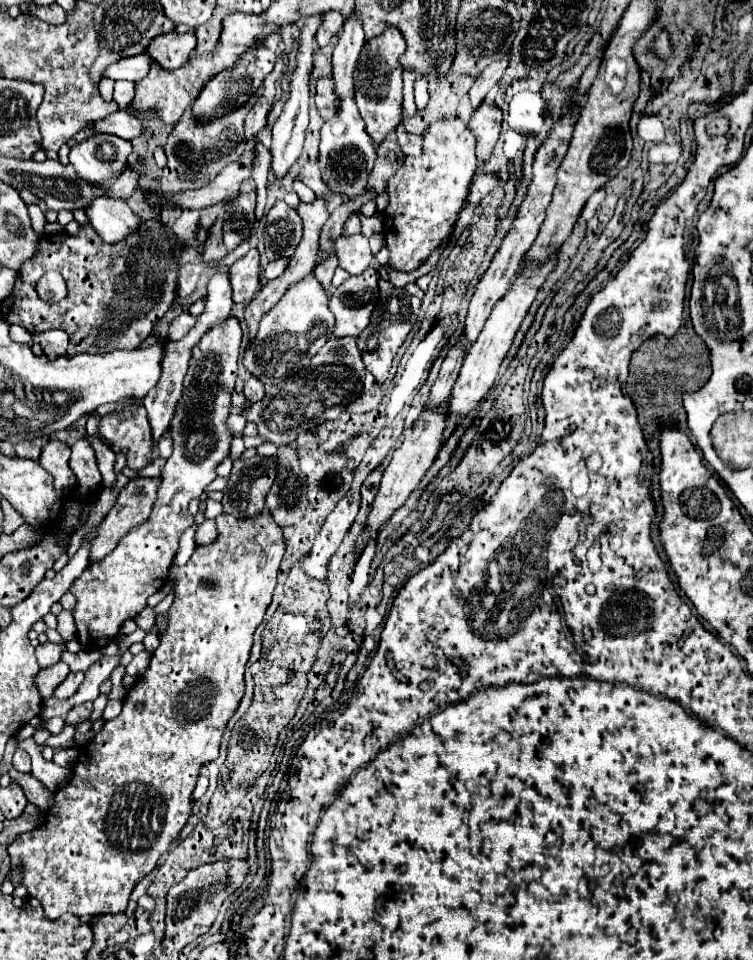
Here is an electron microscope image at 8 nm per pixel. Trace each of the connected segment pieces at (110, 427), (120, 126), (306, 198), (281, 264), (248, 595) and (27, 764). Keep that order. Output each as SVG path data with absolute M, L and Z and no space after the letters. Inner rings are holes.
M129 404L123 412L113 412L101 418L99 434L115 454L123 452L127 464L149 464L151 456L151 428L143 404Z
M119 110L119 112L107 116L105 120L97 120L95 132L107 132L107 134L115 134L123 140L133 140L133 138L145 134L145 126L139 116Z
M295 180L295 182L293 182L293 190L295 190L295 192L297 192L297 196L301 198L301 202L307 202L307 204L311 204L311 202L315 200L315 194L313 194L313 190L311 190L307 184L299 182L299 180Z
M279 258L279 260L269 262L267 268L263 270L263 278L265 278L265 280L273 280L273 278L277 278L277 276L285 270L285 264L287 264L289 260L291 260L291 258Z
M263 512L251 520L237 520L229 514L221 514L215 518L217 522L217 530L219 530L219 538L209 544L209 546L199 546L195 548L191 560L185 566L175 566L171 568L171 578L177 580L175 584L175 600L173 606L169 608L169 630L167 634L161 638L159 648L153 652L149 668L143 676L137 678L135 686L129 690L125 702L123 702L123 712L113 718L107 720L103 730L85 746L79 748L79 758L73 766L73 776L71 780L55 792L55 802L47 812L47 820L45 824L41 824L39 828L25 832L21 836L17 836L17 840L9 846L9 858L11 858L11 870L21 870L21 886L27 890L27 894L31 898L37 898L47 914L49 920L55 920L61 914L75 914L79 918L93 918L99 914L115 914L115 912L125 912L127 904L129 904L129 896L135 888L135 884L145 878L155 866L157 860L169 850L171 842L179 836L181 828L187 824L189 816L191 816L191 794L199 776L201 766L209 764L211 760L215 760L219 756L219 746L221 746L221 738L225 732L227 722L231 720L231 716L235 714L241 698L243 698L243 670L245 664L249 660L249 652L251 652L251 644L253 644L253 632L255 628L263 622L263 614L271 602L271 594L273 588L277 584L277 570L281 564L281 558L285 554L285 542L283 542L283 530L273 522L273 518L269 516L269 512ZM143 702L145 708L137 710L135 704Z
M17 748L13 754L13 768L19 772L31 772L31 756Z

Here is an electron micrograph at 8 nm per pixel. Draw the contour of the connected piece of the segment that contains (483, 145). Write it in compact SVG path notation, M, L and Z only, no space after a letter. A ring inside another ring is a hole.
M481 106L469 120L469 130L477 140L477 160L487 162L493 156L493 148L499 140L503 114L497 106Z

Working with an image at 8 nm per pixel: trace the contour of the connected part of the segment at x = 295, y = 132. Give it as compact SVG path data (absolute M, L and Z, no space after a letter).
M309 16L301 28L301 48L297 54L297 70L293 72L291 78L291 94L287 98L287 102L283 104L281 116L277 118L275 126L273 126L273 144L271 144L271 164L277 176L283 176L289 166L299 158L301 148L303 148L303 140L305 140L305 130L309 124L309 70L311 70L311 62L313 62L313 34L317 30L317 26L321 24L321 16Z

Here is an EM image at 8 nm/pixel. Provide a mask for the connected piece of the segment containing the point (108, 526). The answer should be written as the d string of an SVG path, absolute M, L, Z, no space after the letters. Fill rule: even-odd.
M137 478L127 482L115 506L99 526L99 534L91 546L91 562L107 556L133 526L143 524L149 518L151 506L157 500L159 482L161 478Z

